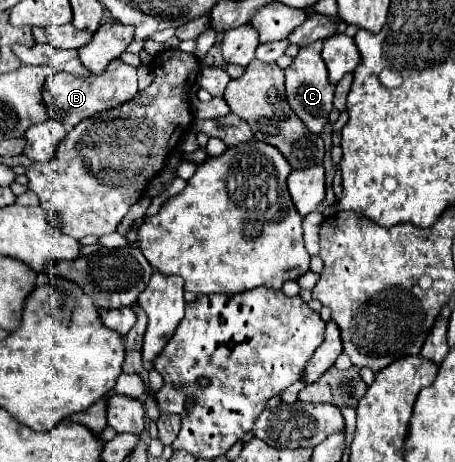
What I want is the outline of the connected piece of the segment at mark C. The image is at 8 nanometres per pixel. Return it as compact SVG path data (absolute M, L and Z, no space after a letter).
M323 41L305 45L295 57L295 61L285 69L287 101L291 109L297 113L297 117L305 123L305 127L317 135L323 131L329 119L329 113L333 109L333 91L335 91L335 85L331 85L327 79L327 67L321 59L321 47L323 47Z

